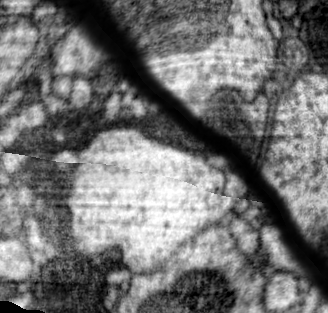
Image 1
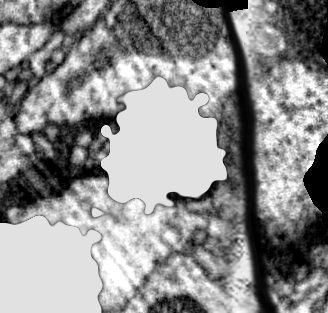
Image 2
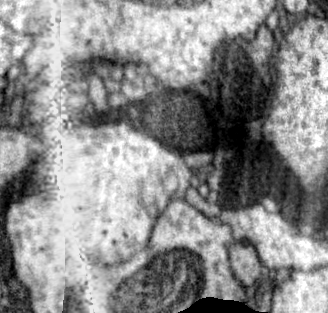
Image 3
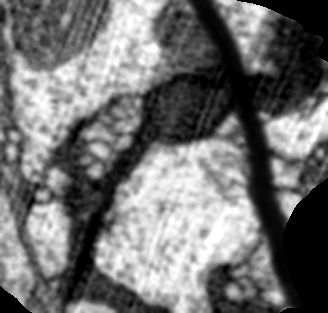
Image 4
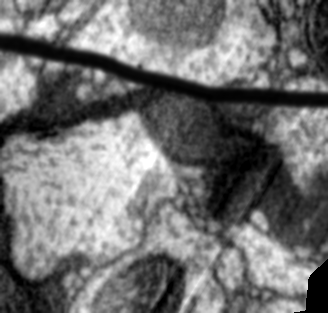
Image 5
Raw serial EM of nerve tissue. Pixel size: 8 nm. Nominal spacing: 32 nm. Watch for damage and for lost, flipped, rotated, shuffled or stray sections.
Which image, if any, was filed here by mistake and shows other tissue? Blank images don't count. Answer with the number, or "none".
none

